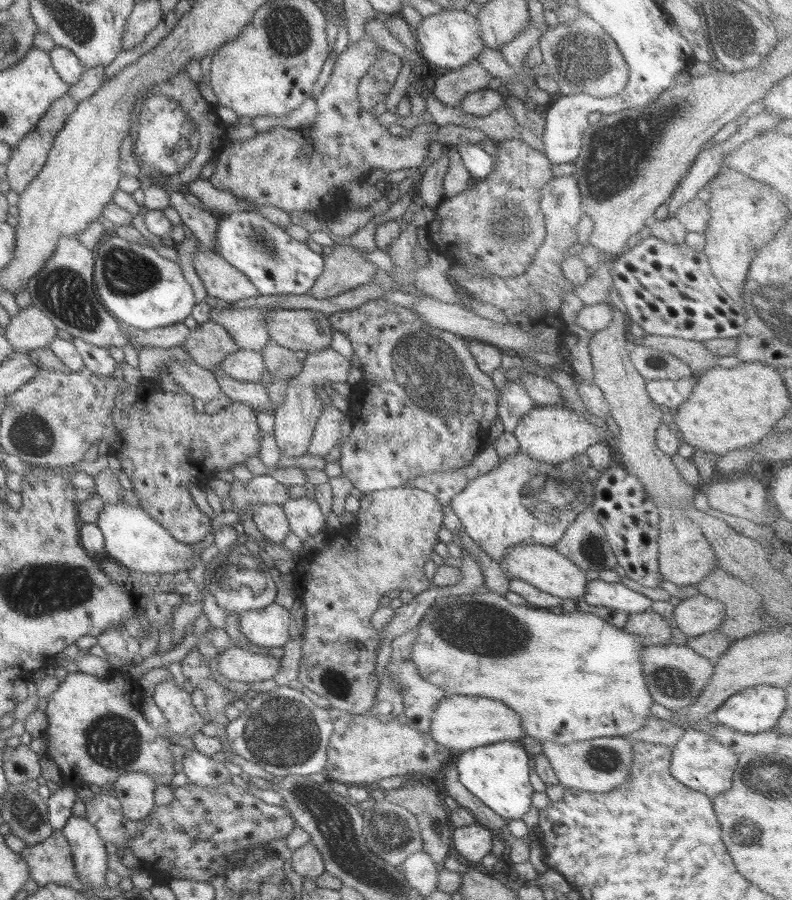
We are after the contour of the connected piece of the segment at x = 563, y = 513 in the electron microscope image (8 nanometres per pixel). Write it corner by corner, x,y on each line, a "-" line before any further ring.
519,451
500,461
500,465
494,470
474,478
460,494
452,498
449,505
460,519
465,533
490,558
501,564
506,550
520,543
554,547
577,517
590,509
594,491
593,481
588,480
585,475
566,476
558,473
556,466
532,459
528,454

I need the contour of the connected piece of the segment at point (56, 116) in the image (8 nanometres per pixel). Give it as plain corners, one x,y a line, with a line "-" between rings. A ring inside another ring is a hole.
68,94
58,98
58,100
52,102
50,109
45,112
35,129
28,133
18,146
11,148
10,158
6,162
7,170
5,174
9,180
9,187
18,195
38,176
40,170
46,164
48,153
52,150
54,144
54,138
62,130
69,115
76,111
77,104

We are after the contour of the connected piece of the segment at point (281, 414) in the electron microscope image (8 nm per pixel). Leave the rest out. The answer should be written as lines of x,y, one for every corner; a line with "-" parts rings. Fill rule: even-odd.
332,347
307,353
302,371
289,379
282,404
274,413
274,436
284,463
294,462
296,458
307,454
320,413
328,409
318,398
317,390
320,387
329,390
333,382
348,382
348,370
352,367
351,361

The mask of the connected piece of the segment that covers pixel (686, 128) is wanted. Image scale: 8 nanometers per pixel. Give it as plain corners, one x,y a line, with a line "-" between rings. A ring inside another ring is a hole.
761,67
736,71
735,73
726,71
717,72
716,69
713,69
706,75
691,77
690,80
688,80
688,84
672,84
672,86
663,90
656,96
653,100
654,104
650,102
650,106
644,106
644,110
626,110
626,112
624,112
624,116
626,116
626,128
622,126
622,112
604,116
602,120
600,118
599,121
594,121
590,125
589,131
583,134
583,149
580,150
580,156
576,158
574,162
574,175
578,179
584,212
590,215
593,220
593,231
590,233
590,237
588,237
587,244
600,249
604,255
601,257
599,266
602,264
610,266
610,262
614,261
618,255
621,255
628,248
628,239
636,233
639,233
644,226
650,223
654,216
654,212
656,212
656,208
662,206
662,203
666,203
672,192
674,192
674,189
680,186
681,180
688,174
688,170
690,170
692,163
696,160
697,154
709,145
713,136
719,130
722,130
725,124
736,121
743,115
748,106
760,102
761,98
765,98
768,92
768,82
764,80
764,76

